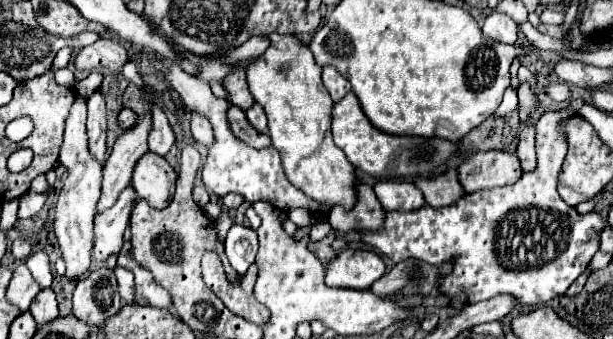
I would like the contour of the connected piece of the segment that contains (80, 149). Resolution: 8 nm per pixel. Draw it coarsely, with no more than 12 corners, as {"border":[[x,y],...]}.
{"border":[[85,99],[65,123],[67,181],[55,233],[67,277],[91,267],[101,165],[89,155]]}

